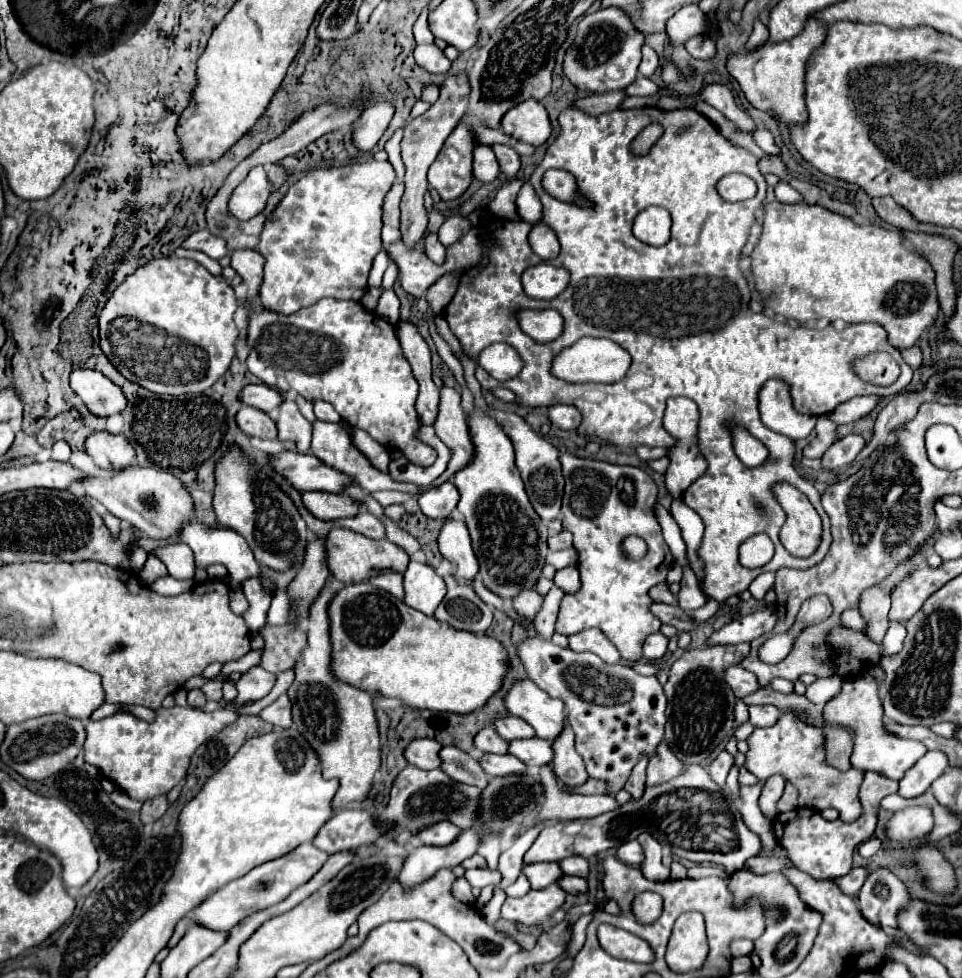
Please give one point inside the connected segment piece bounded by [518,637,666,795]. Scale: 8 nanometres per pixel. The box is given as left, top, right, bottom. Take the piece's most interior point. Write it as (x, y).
(617, 714)

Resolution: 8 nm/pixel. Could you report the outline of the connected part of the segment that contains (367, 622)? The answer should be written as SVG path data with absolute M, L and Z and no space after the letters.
M370 583L346 585L332 599L328 613L332 621L332 671L338 679L360 687L368 693L382 693L398 697L404 705L414 709L446 711L446 713L472 713L488 703L488 699L502 687L508 673L508 653L502 643L488 635L474 635L458 631L434 617L418 613L390 593L372 587Z

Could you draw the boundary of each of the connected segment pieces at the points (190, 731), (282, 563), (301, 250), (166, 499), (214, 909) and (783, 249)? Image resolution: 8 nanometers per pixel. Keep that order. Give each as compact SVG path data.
M260 665L252 667L248 673L240 677L238 697L234 703L228 703L212 713L204 713L198 709L184 709L184 707L172 707L172 709L158 709L158 719L152 723L146 723L132 713L118 713L100 721L88 721L86 723L86 741L84 741L84 761L100 769L106 777L114 779L118 787L134 797L136 801L148 801L150 797L168 793L178 781L186 775L190 757L194 751L218 735L224 727L238 721L240 713L238 709L248 703L262 699L272 691L276 683L276 675L266 673Z
M230 445L214 467L214 513L222 527L238 531L250 549L254 549L260 565L272 565L272 569L290 569L294 561L302 561L306 551L306 523L300 517L292 499L248 457L242 447Z
M370 159L346 167L314 169L294 183L266 221L260 235L258 251L266 257L264 281L258 293L258 303L262 309L290 315L302 307L314 305L322 297L360 301L368 289L366 277L370 265L382 245L382 203L394 181L396 173L388 161Z
M132 465L120 471L86 477L80 481L80 485L84 487L86 495L98 499L112 515L128 521L130 525L140 529L144 537L150 539L166 539L178 535L182 523L192 521L194 515L190 493L182 489L182 485L178 485L178 481L170 477L170 473L162 473L160 469Z
M302 843L298 849L290 851L288 855L274 859L274 861L268 861L264 865L258 865L250 873L246 873L244 877L234 879L228 885L210 893L192 911L192 921L196 925L202 925L202 927L212 929L212 931L230 931L236 923L240 923L250 913L262 911L262 909L278 903L278 901L286 899L294 889L298 889L300 885L310 881L310 877L314 877L314 873L324 865L326 857L328 857L328 853L316 849L312 843Z
M778 201L766 205L764 231L752 253L752 271L764 307L770 307L776 315L802 323L810 319L842 319L846 323L874 321L888 331L888 341L900 349L912 347L922 333L932 329L940 309L934 285L936 273L926 257L904 247L902 237L898 237L896 231L888 231L878 225L858 225L852 219L820 205L786 205Z

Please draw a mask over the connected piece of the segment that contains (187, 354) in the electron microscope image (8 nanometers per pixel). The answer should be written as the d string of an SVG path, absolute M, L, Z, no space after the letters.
M158 257L138 267L112 291L98 317L100 349L128 381L152 393L202 393L230 367L234 343L238 339L238 327L234 323L234 313L238 307L240 301L222 275L214 277L192 259Z

